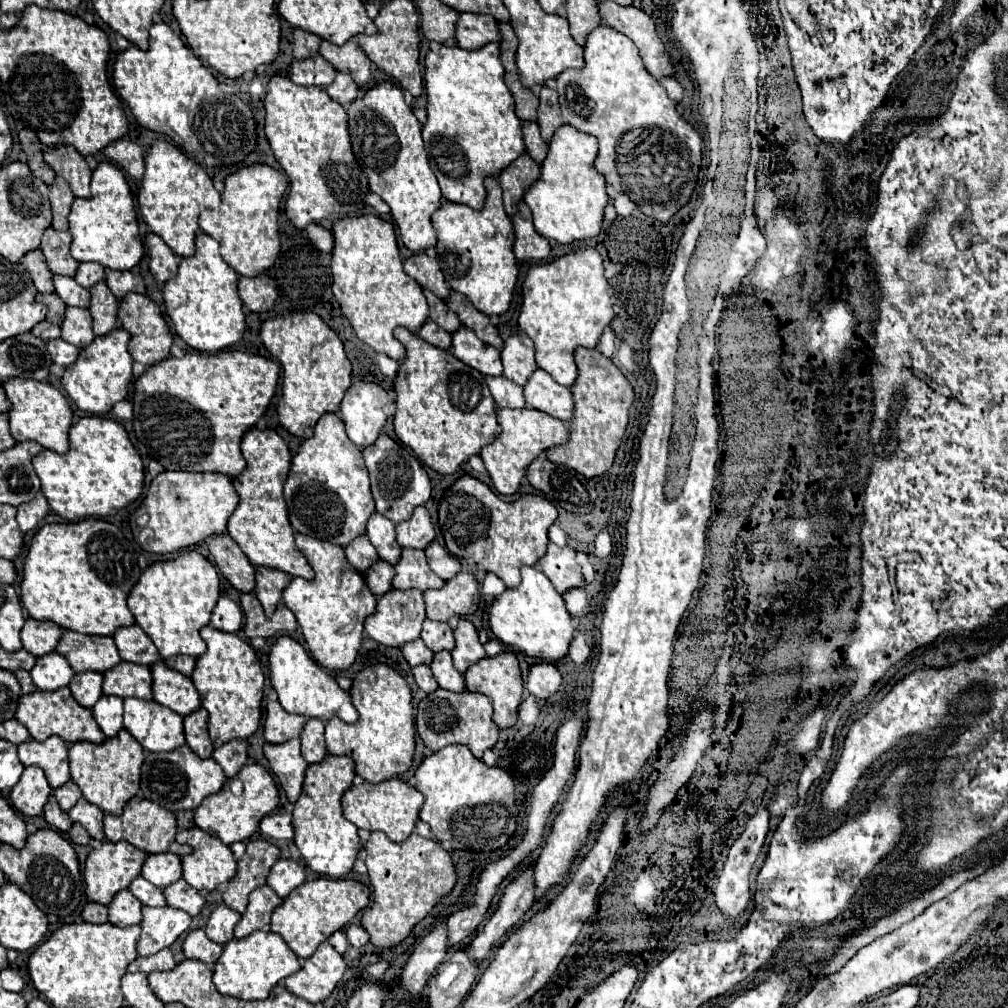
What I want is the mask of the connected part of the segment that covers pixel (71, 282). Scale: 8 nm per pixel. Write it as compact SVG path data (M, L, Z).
M54 276L56 294L68 304L78 308L90 308L90 290L82 288L74 278L70 276Z

